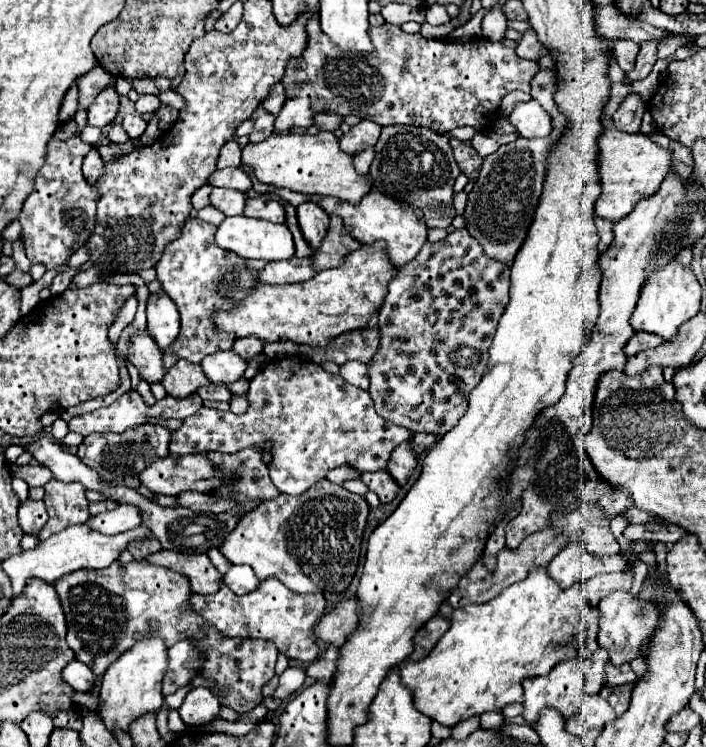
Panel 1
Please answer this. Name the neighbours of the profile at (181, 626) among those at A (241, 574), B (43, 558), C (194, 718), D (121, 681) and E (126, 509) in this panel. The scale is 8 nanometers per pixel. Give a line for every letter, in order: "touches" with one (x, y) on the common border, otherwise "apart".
A: apart
B: touches (84, 569)
C: touches (216, 696)
D: touches (131, 648)
E: apart

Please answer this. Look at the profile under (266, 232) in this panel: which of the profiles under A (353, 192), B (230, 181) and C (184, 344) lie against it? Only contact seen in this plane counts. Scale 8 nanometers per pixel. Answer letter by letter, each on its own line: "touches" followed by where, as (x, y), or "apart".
A: apart
B: apart
C: touches (225, 248)

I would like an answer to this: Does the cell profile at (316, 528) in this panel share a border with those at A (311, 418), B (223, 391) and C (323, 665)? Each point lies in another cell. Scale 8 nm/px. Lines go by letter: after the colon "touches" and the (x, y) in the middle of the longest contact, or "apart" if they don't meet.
A: touches (304, 491)
B: apart
C: apart

